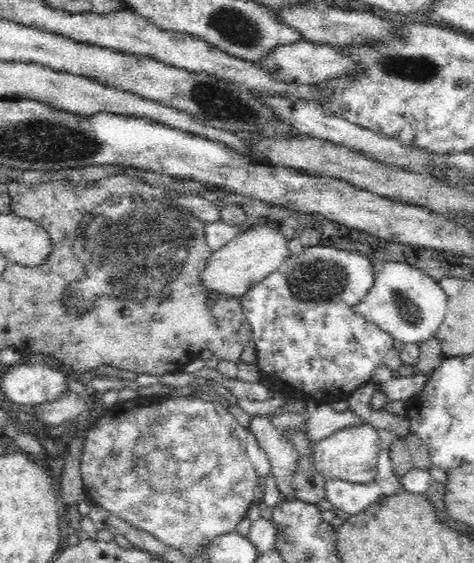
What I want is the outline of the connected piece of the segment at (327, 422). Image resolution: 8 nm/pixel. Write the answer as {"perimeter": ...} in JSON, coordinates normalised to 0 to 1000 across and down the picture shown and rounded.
{"perimeter":[[[648,710],[643,719],[646,776],[667,787],[686,774],[707,769],[719,758],[747,753],[772,753],[770,746],[751,737],[743,728],[711,730],[692,718],[673,718]]]}

